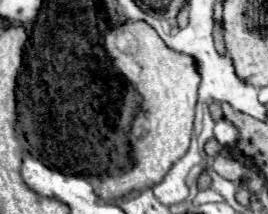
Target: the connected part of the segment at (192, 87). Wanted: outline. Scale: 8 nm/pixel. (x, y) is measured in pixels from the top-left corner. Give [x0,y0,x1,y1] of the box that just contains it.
[96,22,200,198]

